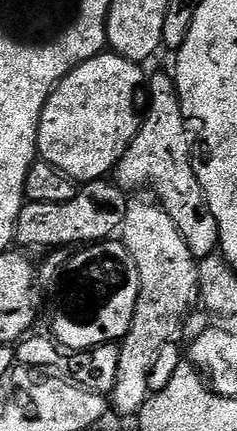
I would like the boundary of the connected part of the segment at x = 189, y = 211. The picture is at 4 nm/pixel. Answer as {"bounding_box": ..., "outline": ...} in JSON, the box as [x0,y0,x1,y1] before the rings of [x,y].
{"bounding_box":[113,73,219,260],"outline":[[[170,73],[150,75],[149,90],[151,86],[151,103],[141,118],[141,125],[137,136],[129,144],[125,156],[121,156],[118,166],[113,171],[113,178],[118,185],[122,186],[124,191],[135,192],[138,186],[151,186],[150,193],[154,195],[160,206],[177,224],[185,244],[189,244],[189,252],[193,252],[196,260],[207,258],[210,254],[219,250],[219,229],[217,220],[213,220],[213,212],[209,212],[209,204],[203,195],[201,184],[197,180],[195,171],[196,159],[191,158],[191,138],[187,135],[188,119],[183,116],[183,105],[179,99],[179,93],[175,87],[174,77]]]}

